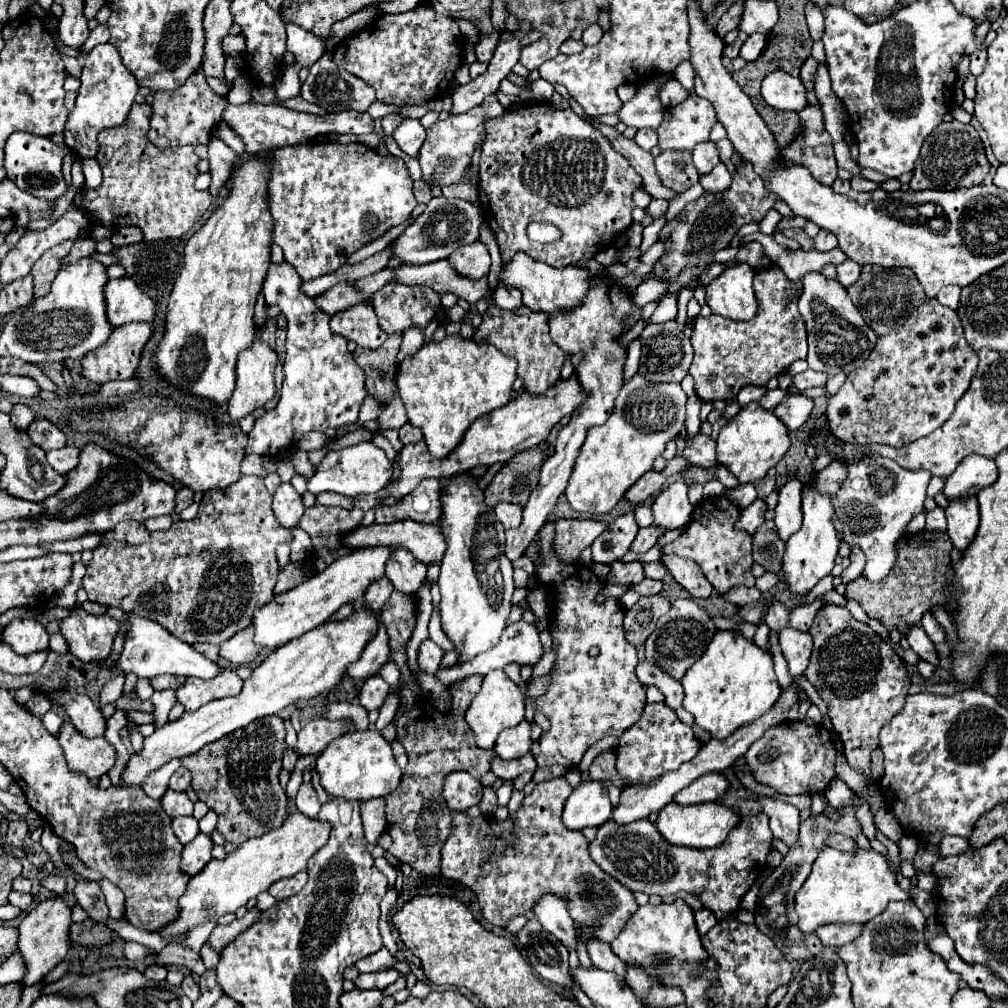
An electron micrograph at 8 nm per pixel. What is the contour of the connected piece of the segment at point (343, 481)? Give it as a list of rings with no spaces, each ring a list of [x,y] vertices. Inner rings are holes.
[[[361,442],[337,452],[329,452],[323,462],[317,466],[315,476],[307,482],[307,490],[317,496],[321,492],[337,492],[343,496],[359,496],[359,494],[375,494],[383,490],[393,474],[393,462],[387,460],[385,452],[377,448],[373,442]]]

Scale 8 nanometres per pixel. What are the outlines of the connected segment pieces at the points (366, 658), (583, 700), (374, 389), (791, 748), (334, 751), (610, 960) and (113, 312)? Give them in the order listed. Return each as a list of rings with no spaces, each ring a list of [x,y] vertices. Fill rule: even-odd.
[[[379,622],[377,634],[369,640],[369,644],[365,644],[361,658],[357,662],[349,664],[345,672],[355,680],[369,678],[371,674],[375,674],[385,664],[387,652],[389,652],[389,636],[385,632],[385,626]]]
[[[547,522],[539,534],[541,542],[533,542],[525,554],[537,566],[539,584],[549,588],[553,596],[553,620],[549,630],[553,646],[557,648],[557,662],[551,670],[547,694],[535,702],[537,710],[551,720],[551,728],[541,734],[531,752],[537,766],[563,764],[575,768],[591,744],[605,734],[621,736],[641,718],[645,708],[645,688],[635,676],[637,652],[625,640],[625,610],[619,600],[607,598],[601,604],[595,602],[595,596],[603,588],[595,574],[583,564],[565,564],[555,556],[553,522]],[[591,646],[599,648],[597,658],[589,656]]]
[[[387,336],[383,346],[371,350],[371,348],[357,348],[355,350],[355,362],[369,372],[367,376],[367,392],[381,402],[389,402],[393,398],[393,386],[395,386],[395,356],[399,352],[403,336]]]
[[[783,722],[769,728],[759,740],[751,744],[745,754],[753,778],[771,786],[777,794],[825,794],[827,784],[835,778],[837,750],[829,730],[821,726],[807,726],[803,722]]]
[[[375,728],[365,732],[345,732],[335,738],[317,758],[315,770],[321,776],[321,784],[329,796],[343,796],[347,800],[371,800],[393,792],[401,782],[401,768],[395,762],[391,744]]]
[[[589,940],[589,942],[587,942],[587,952],[589,952],[591,962],[593,962],[595,968],[613,972],[613,974],[619,976],[619,980],[621,980],[623,984],[627,984],[627,980],[625,980],[625,976],[627,976],[627,964],[623,964],[623,960],[619,960],[619,958],[611,952],[609,944],[603,944],[603,942],[599,942],[599,940]]]
[[[129,276],[119,280],[109,280],[105,288],[107,318],[113,326],[123,326],[129,322],[153,322],[155,302],[137,286]]]

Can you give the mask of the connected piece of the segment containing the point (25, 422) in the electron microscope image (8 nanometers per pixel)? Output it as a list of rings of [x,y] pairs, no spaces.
[[[15,404],[13,412],[11,412],[11,422],[19,432],[25,432],[29,428],[29,424],[35,420],[35,412],[29,406],[23,404]]]

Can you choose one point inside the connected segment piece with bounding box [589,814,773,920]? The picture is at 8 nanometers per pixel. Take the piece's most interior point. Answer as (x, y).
(636, 854)

